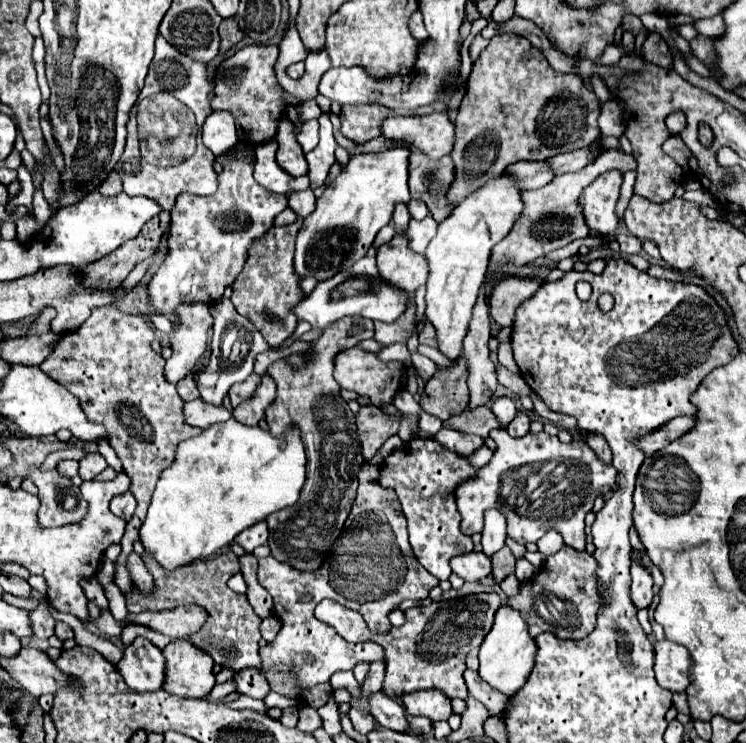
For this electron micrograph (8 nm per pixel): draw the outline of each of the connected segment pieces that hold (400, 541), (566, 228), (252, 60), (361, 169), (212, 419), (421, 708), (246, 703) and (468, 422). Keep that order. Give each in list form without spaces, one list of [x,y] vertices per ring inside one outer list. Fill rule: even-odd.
[[[362,464],[358,472],[358,494],[352,504],[352,512],[348,514],[348,520],[344,524],[344,530],[340,538],[334,544],[332,556],[324,562],[324,568],[314,572],[314,574],[298,574],[298,570],[292,570],[290,566],[274,560],[272,556],[262,558],[258,566],[258,582],[268,590],[268,594],[274,598],[274,616],[282,622],[282,630],[274,638],[274,642],[266,644],[260,648],[260,658],[262,658],[262,672],[270,684],[270,688],[286,698],[292,700],[304,700],[304,692],[318,686],[326,684],[330,676],[338,670],[352,670],[358,662],[374,662],[374,660],[384,660],[384,650],[374,644],[374,642],[362,642],[362,644],[350,644],[338,632],[322,624],[320,620],[314,618],[314,608],[322,598],[332,598],[336,602],[342,602],[348,608],[358,610],[364,618],[370,630],[374,632],[386,632],[390,628],[388,614],[406,598],[426,598],[428,592],[440,582],[436,576],[426,572],[412,554],[410,542],[408,542],[408,530],[406,530],[406,516],[402,514],[402,506],[394,490],[382,488],[378,484],[378,466],[374,464]],[[302,594],[312,594],[312,602],[300,604],[298,598]]]
[[[606,150],[602,156],[598,156],[592,164],[588,164],[586,168],[582,168],[580,172],[570,172],[570,174],[562,174],[556,176],[550,184],[538,188],[538,190],[530,190],[522,194],[522,202],[524,202],[524,210],[518,216],[514,228],[510,230],[510,234],[498,242],[492,248],[492,262],[490,262],[490,272],[486,274],[488,280],[492,280],[496,268],[502,266],[512,266],[512,268],[520,268],[556,248],[562,248],[570,242],[574,242],[576,238],[586,238],[588,236],[588,226],[582,218],[580,206],[578,206],[578,194],[602,172],[618,168],[620,172],[632,170],[636,168],[636,160],[630,154],[624,154],[620,150]]]
[[[250,44],[240,48],[236,54],[226,58],[214,76],[214,98],[212,110],[228,110],[238,126],[238,134],[246,144],[264,144],[274,138],[278,124],[287,104],[295,106],[299,99],[286,94],[278,86],[274,76],[274,62],[278,58],[278,46]]]
[[[398,142],[392,150],[350,158],[342,174],[330,182],[316,200],[316,210],[304,220],[298,232],[294,258],[294,272],[298,272],[298,276],[314,276],[322,282],[366,256],[376,234],[392,220],[394,204],[410,200],[408,156],[408,144]]]
[[[196,398],[192,402],[184,404],[184,420],[190,426],[198,426],[202,430],[210,428],[210,424],[220,424],[224,420],[228,420],[230,414],[224,406],[214,406],[204,402],[202,398]]]
[[[420,690],[406,694],[404,704],[412,716],[426,716],[434,722],[448,720],[452,714],[450,700],[438,690]]]
[[[240,695],[240,698],[233,702],[226,702],[226,706],[232,709],[252,709],[261,712],[266,712],[268,709],[262,700],[256,700],[246,695]]]
[[[488,406],[466,408],[466,412],[452,416],[450,420],[444,422],[444,428],[452,428],[458,432],[470,432],[470,434],[478,434],[478,436],[488,436],[488,432],[498,426],[500,424]]]

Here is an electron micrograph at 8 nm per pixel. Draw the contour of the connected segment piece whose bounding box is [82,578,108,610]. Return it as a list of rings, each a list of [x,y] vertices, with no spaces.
[[[90,578],[90,580],[82,580],[82,590],[86,594],[86,598],[90,602],[94,602],[100,610],[106,610],[108,608],[108,602],[106,602],[106,596],[102,592],[102,586],[98,584],[96,578]]]

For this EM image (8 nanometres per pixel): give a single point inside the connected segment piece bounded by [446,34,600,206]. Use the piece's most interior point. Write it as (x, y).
(517, 107)

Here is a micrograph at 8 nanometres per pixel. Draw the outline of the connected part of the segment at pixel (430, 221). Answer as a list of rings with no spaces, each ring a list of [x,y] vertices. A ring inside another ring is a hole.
[[[426,216],[424,220],[410,220],[410,224],[408,224],[408,228],[406,228],[406,232],[404,232],[404,236],[408,236],[408,244],[410,244],[410,248],[414,250],[414,252],[420,252],[420,254],[424,254],[424,250],[426,250],[426,246],[430,244],[430,240],[434,238],[434,234],[436,234],[436,222],[434,222],[434,218],[432,216]]]

